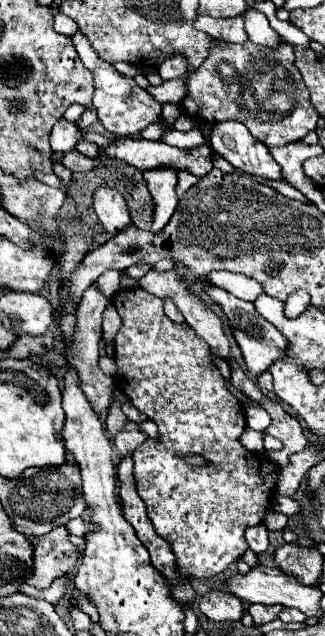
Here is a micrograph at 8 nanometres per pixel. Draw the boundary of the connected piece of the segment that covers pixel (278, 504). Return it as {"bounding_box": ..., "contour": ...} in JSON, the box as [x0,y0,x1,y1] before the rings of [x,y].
{"bounding_box":[272,496,302,516],"contour":[[[276,496],[276,498],[274,498],[274,504],[272,504],[272,510],[282,512],[282,514],[286,514],[286,516],[294,516],[294,514],[298,514],[298,512],[302,510],[302,506],[300,506],[296,500],[292,500],[292,498]]]}

